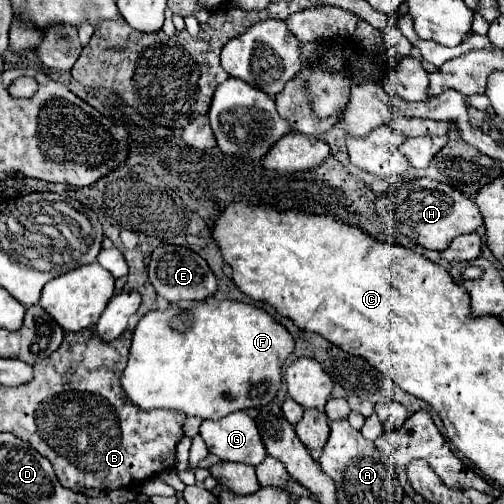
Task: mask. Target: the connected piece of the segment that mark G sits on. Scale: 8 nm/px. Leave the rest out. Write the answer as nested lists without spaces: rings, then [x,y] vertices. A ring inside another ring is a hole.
[[[233,412],[223,420],[203,420],[201,436],[219,460],[257,466],[267,456],[257,424],[247,412]]]

